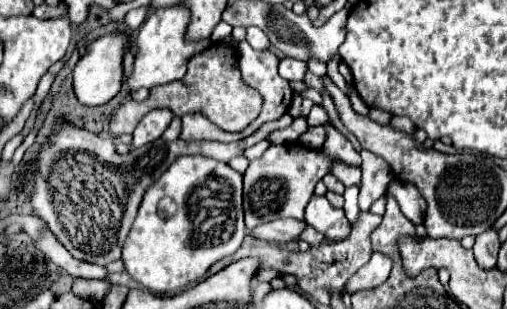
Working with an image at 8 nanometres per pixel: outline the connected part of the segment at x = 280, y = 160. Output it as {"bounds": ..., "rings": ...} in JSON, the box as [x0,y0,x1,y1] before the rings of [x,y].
{"bounds":[243,126,361,230],"rings":[[[325,126],[327,130],[327,142],[321,150],[313,150],[307,146],[301,146],[297,142],[283,144],[283,146],[269,146],[265,154],[253,162],[249,162],[245,174],[243,174],[243,210],[245,210],[245,226],[247,230],[253,230],[259,224],[265,224],[269,220],[277,220],[283,216],[291,216],[295,220],[303,220],[305,206],[309,198],[313,196],[315,184],[329,174],[329,166],[333,162],[343,162],[347,166],[359,166],[361,156],[353,148],[353,144],[337,132],[333,126]]]}

